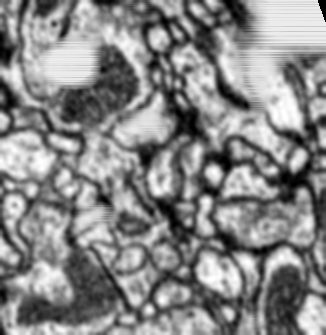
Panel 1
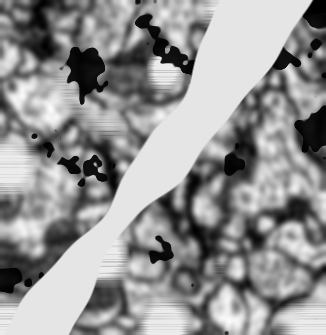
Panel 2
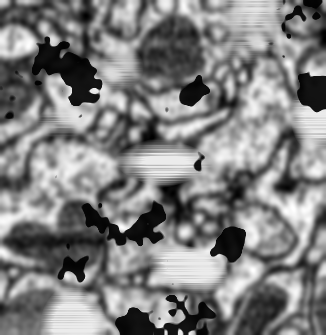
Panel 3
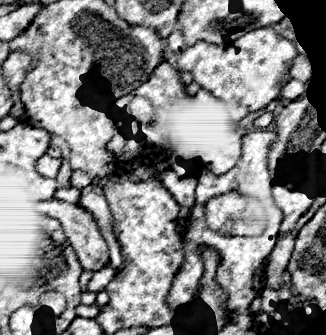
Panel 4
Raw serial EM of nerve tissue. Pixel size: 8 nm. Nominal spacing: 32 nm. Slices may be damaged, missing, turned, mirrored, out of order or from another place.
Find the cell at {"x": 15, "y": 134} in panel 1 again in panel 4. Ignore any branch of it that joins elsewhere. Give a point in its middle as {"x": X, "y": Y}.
{"x": 12, "y": 156}

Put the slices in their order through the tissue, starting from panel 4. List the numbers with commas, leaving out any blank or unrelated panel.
4, 3, 2, 1

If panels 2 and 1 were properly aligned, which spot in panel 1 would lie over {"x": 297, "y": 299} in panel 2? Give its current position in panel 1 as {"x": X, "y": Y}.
{"x": 285, "y": 237}

